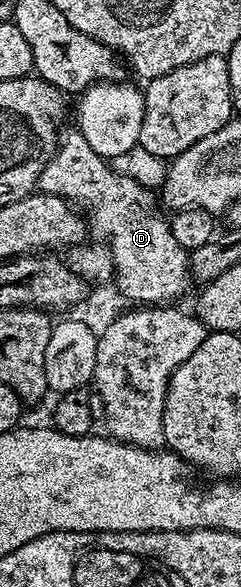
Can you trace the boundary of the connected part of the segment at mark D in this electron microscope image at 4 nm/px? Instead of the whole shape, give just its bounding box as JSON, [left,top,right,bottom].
[39,130,190,306]

